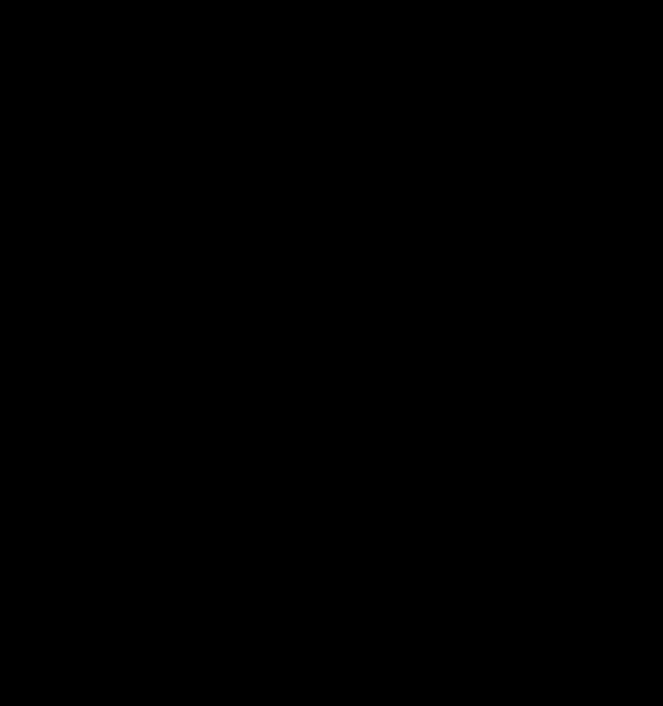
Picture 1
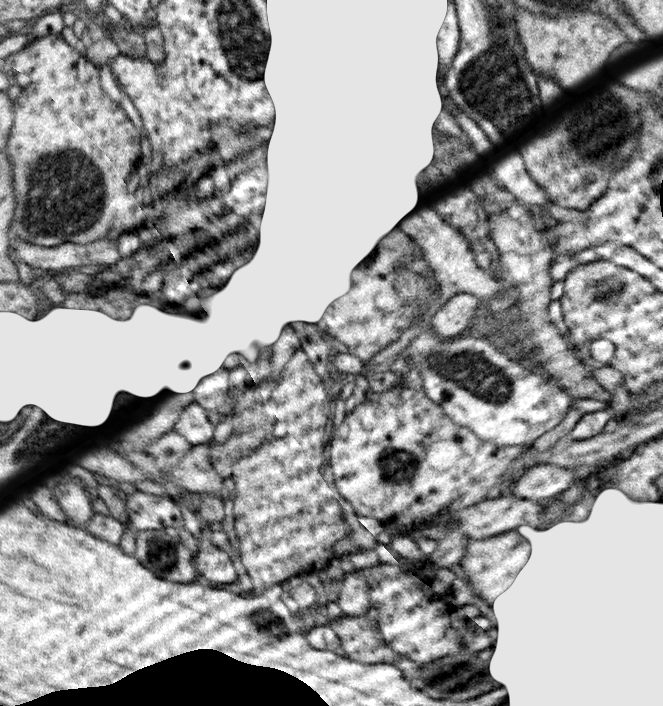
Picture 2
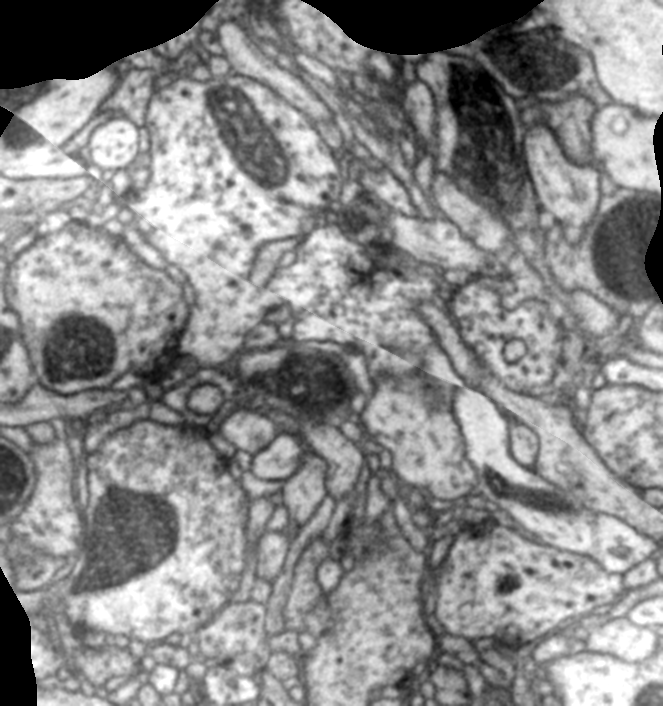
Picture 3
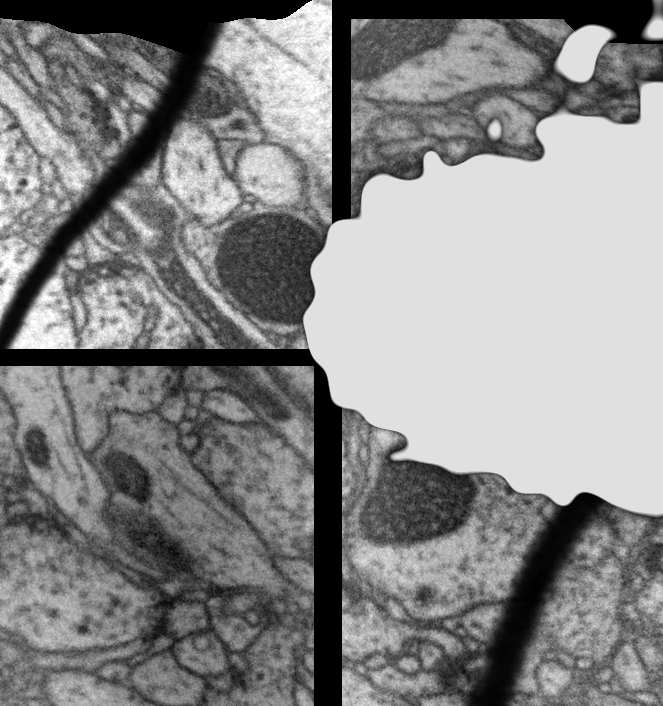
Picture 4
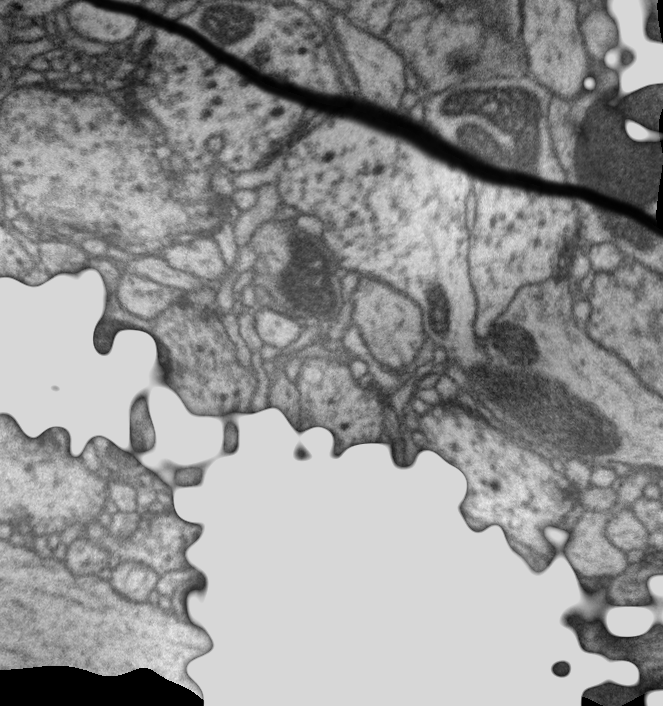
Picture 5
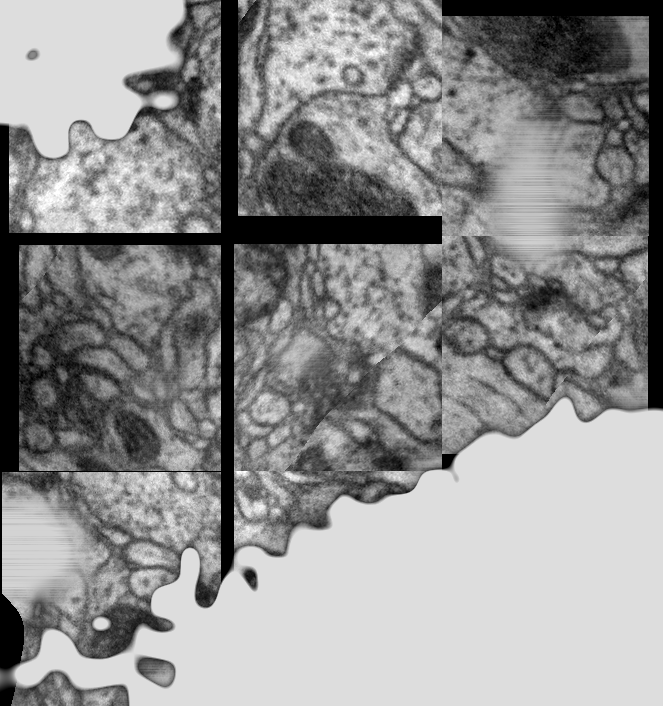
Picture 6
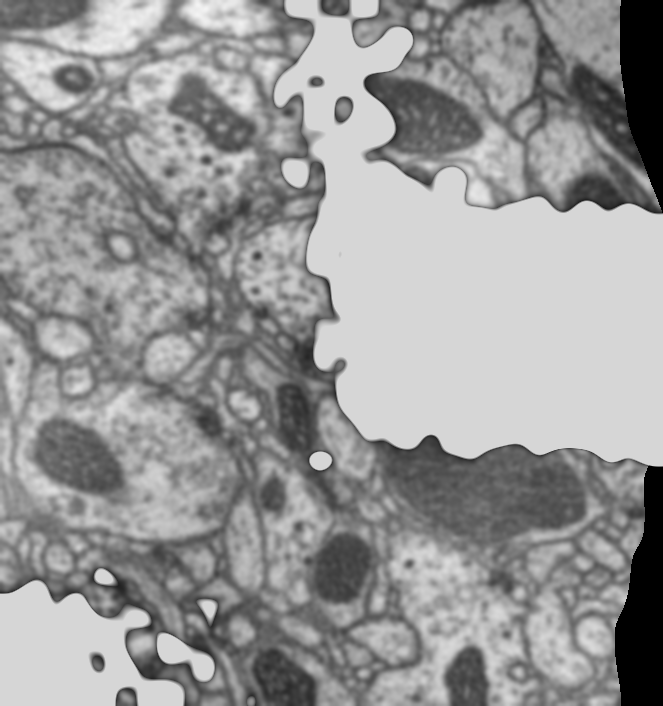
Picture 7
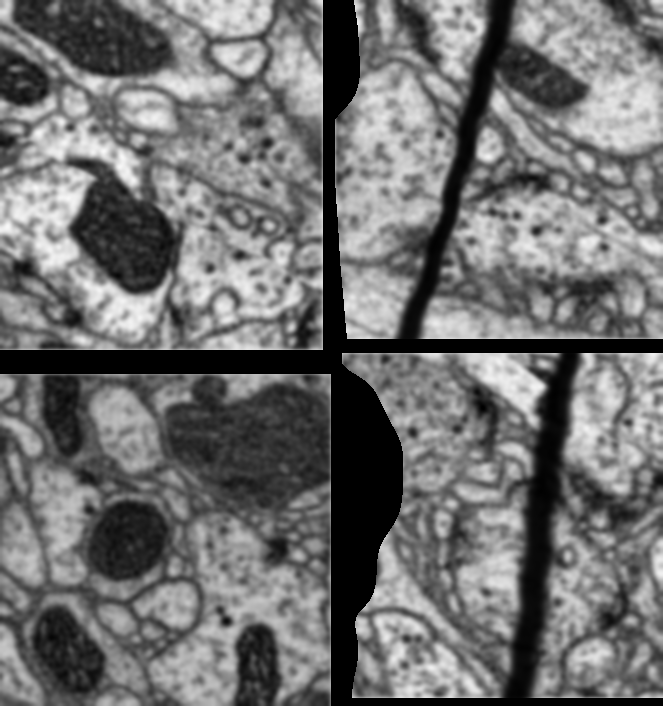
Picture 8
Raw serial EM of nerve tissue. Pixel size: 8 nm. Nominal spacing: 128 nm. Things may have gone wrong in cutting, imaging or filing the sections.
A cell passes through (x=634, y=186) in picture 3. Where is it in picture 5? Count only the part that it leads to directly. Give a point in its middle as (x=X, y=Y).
(x=605, y=40)

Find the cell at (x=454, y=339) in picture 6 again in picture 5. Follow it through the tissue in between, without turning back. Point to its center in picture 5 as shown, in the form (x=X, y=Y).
(x=84, y=558)

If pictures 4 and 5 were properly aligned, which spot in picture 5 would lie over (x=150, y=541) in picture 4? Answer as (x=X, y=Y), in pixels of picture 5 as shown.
(x=561, y=424)

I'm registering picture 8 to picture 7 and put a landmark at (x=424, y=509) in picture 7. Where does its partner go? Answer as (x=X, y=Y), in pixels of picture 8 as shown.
(x=214, y=477)

